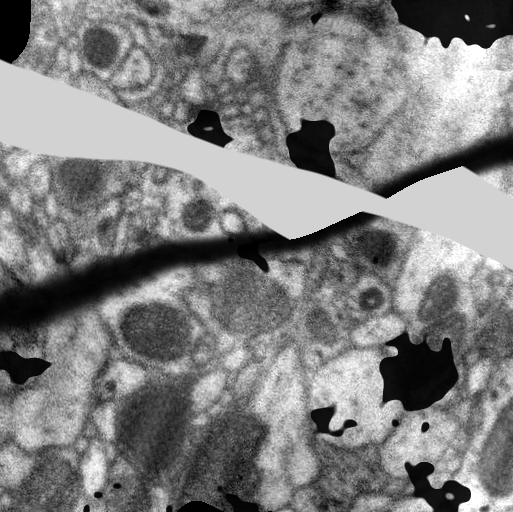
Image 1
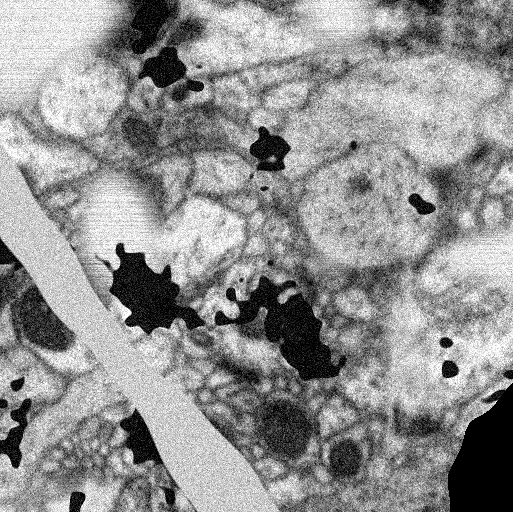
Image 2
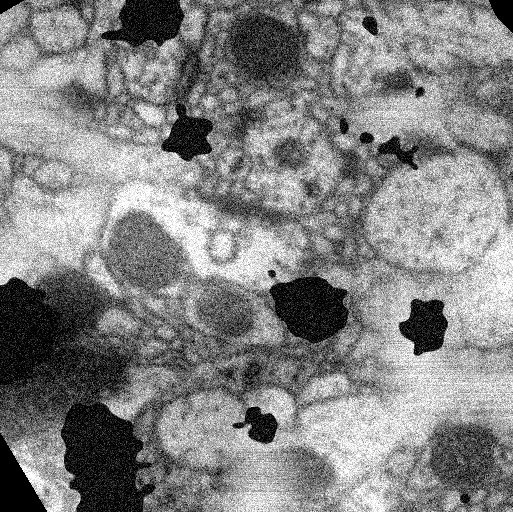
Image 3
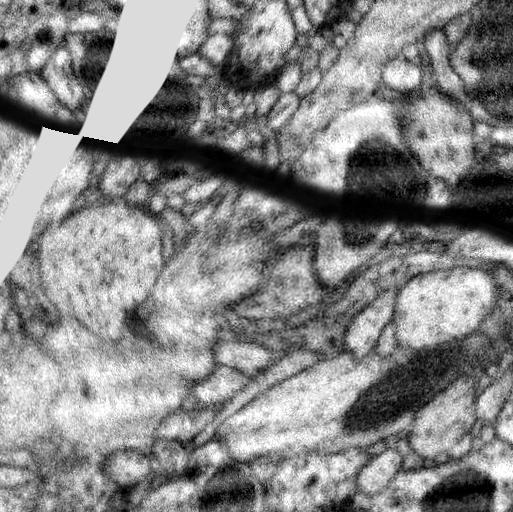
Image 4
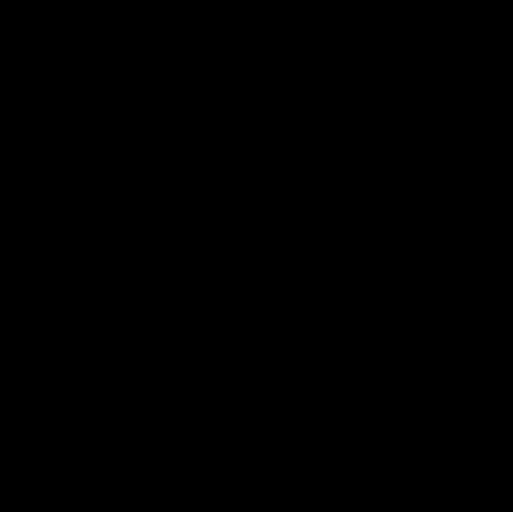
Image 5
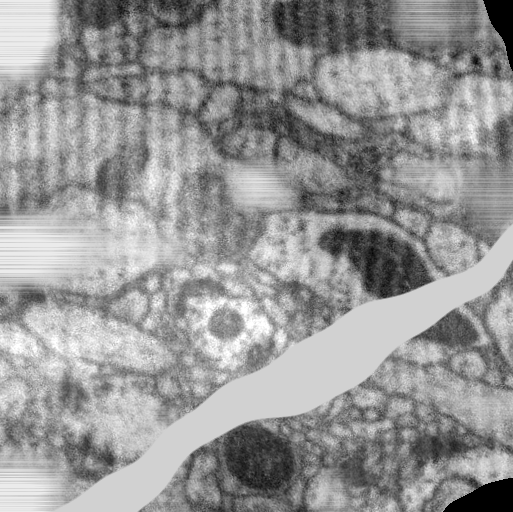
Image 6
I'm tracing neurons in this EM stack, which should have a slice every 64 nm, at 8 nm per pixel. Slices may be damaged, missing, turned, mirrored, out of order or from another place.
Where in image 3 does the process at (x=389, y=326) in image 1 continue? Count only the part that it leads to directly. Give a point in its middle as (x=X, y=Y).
(x=277, y=406)

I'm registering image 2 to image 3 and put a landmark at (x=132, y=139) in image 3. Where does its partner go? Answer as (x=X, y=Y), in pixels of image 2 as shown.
(x=94, y=419)

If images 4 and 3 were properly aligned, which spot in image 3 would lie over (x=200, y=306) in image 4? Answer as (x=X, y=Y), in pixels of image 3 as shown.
(x=353, y=302)

